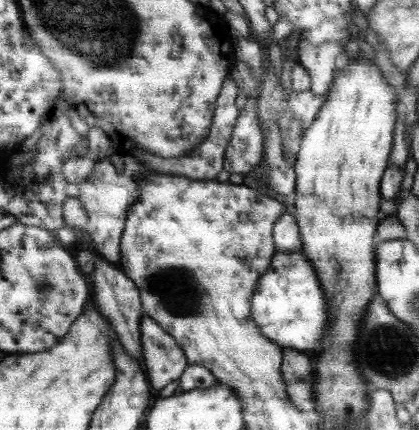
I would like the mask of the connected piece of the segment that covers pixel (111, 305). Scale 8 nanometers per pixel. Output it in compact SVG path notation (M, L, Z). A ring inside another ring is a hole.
M92 250L95 253L96 269L93 275L93 289L96 295L99 310L113 327L113 331L119 336L123 346L127 349L130 357L136 358L140 363L140 367L144 367L145 356L143 350L141 319L146 313L143 308L143 301L138 286L128 277L128 274L116 265L106 260L102 255Z

